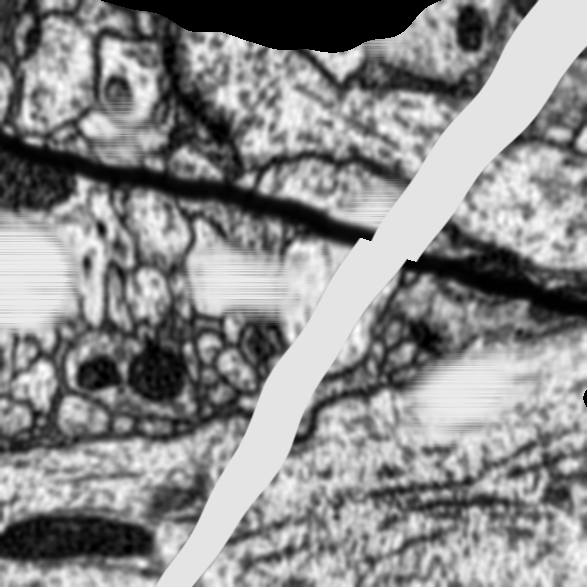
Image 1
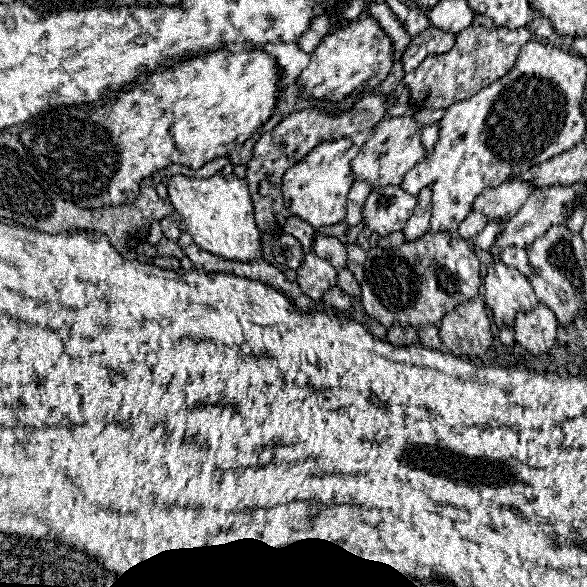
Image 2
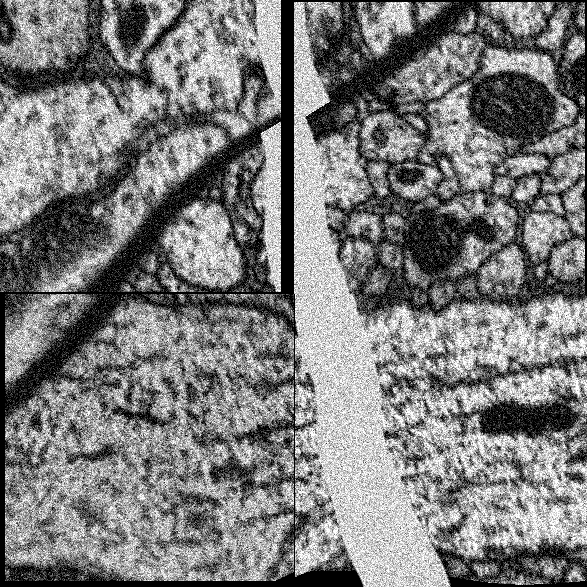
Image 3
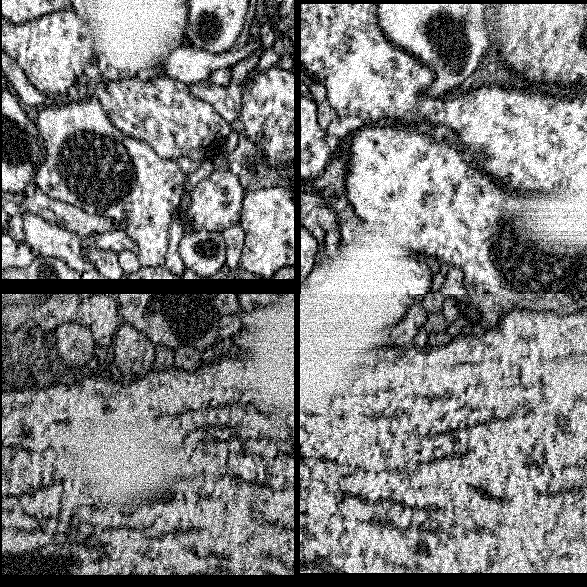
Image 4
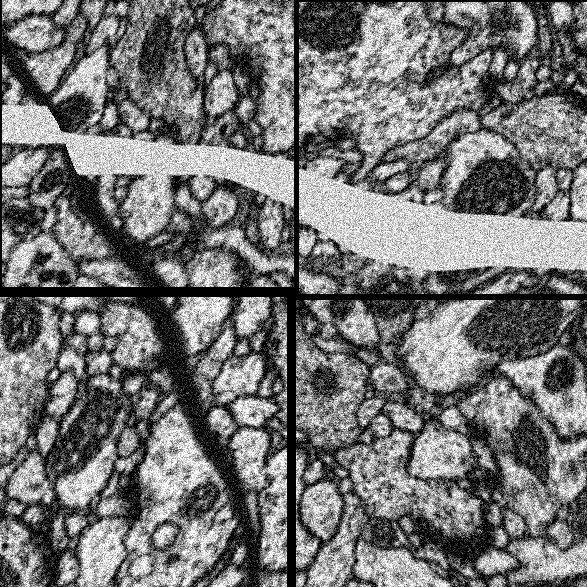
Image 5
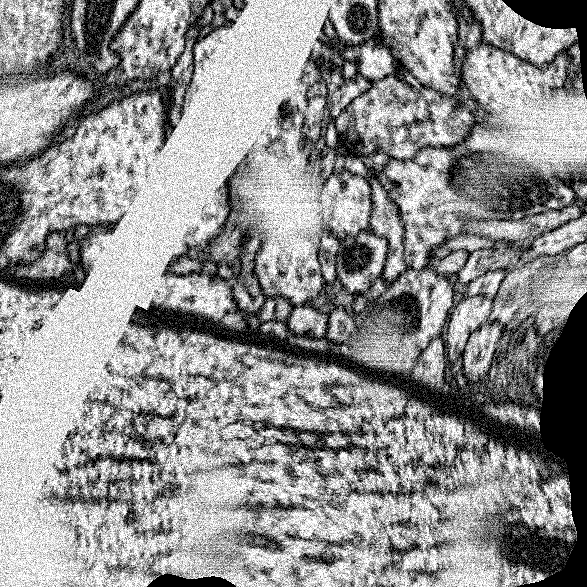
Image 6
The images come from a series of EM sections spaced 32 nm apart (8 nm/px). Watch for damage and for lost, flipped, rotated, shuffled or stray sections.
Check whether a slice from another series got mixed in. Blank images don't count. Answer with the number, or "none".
5

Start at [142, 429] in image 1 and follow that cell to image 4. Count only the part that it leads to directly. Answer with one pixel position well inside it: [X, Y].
[187, 359]

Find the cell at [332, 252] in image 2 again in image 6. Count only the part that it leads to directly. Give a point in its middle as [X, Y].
[304, 320]

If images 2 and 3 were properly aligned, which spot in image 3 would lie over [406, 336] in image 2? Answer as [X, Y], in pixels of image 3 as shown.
[448, 295]

